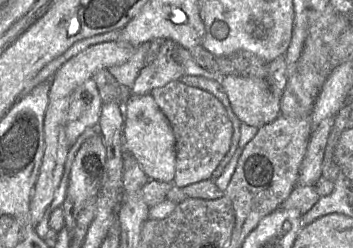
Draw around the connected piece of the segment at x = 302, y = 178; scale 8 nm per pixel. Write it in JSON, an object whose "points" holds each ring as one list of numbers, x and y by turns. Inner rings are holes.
{"points":[[335,116,323,120,314,128,299,168,296,186,313,186,322,179,322,162]]}

